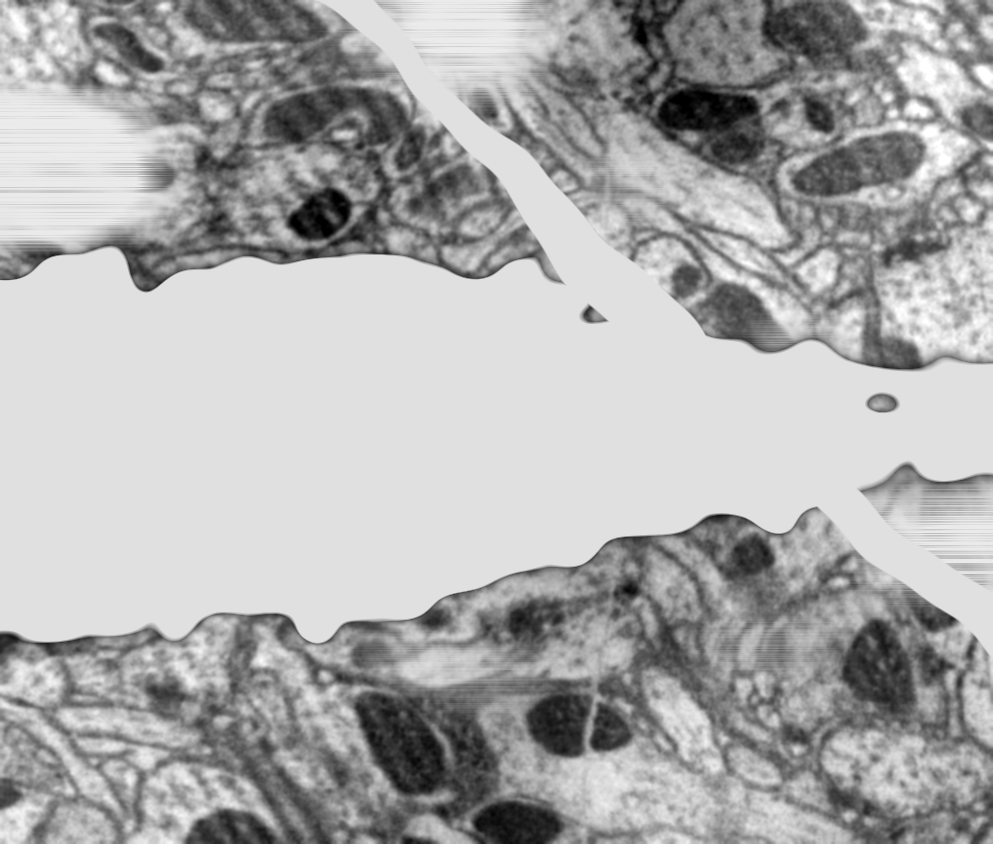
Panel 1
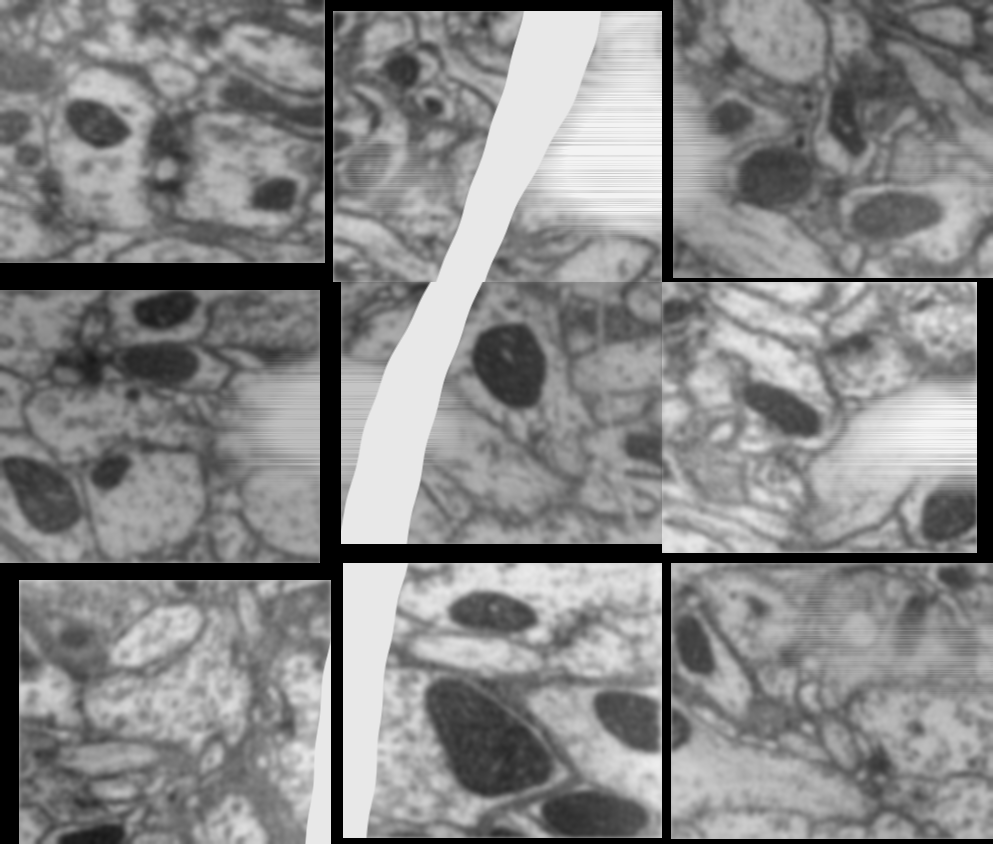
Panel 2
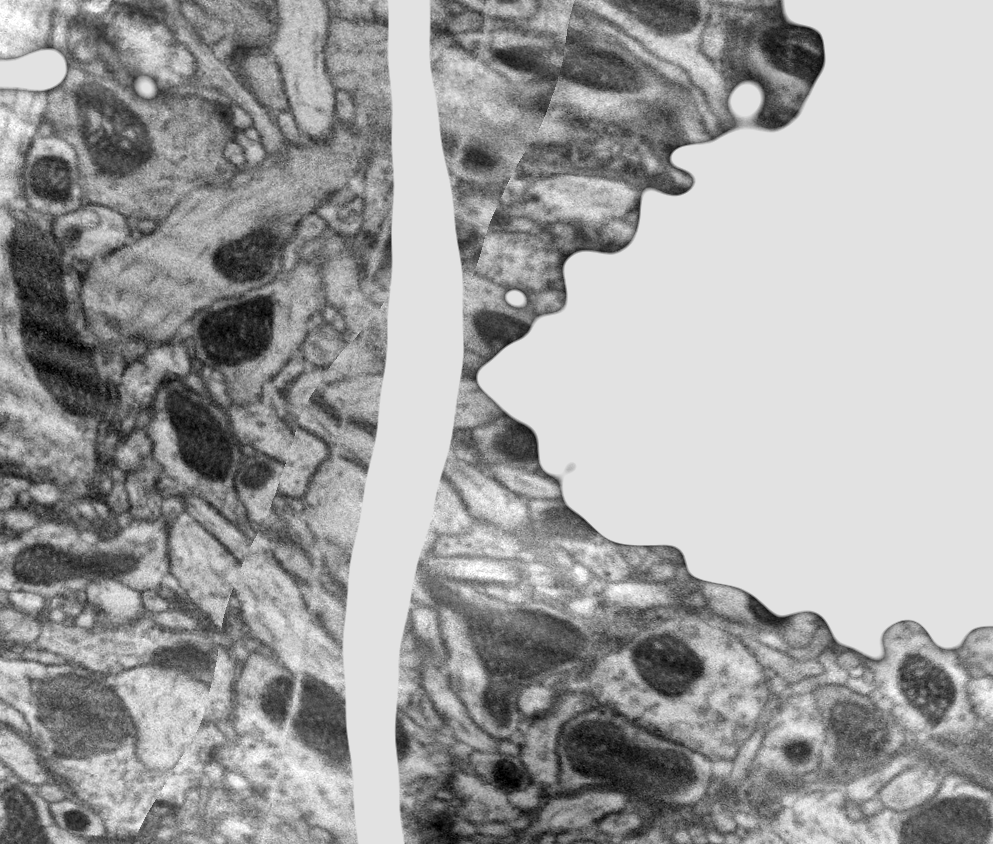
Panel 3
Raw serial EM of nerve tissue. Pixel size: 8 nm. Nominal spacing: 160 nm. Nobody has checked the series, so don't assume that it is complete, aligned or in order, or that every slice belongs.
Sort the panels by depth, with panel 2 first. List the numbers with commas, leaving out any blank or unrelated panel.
2, 1, 3

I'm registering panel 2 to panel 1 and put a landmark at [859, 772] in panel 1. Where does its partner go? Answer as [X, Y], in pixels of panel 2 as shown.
[892, 741]

